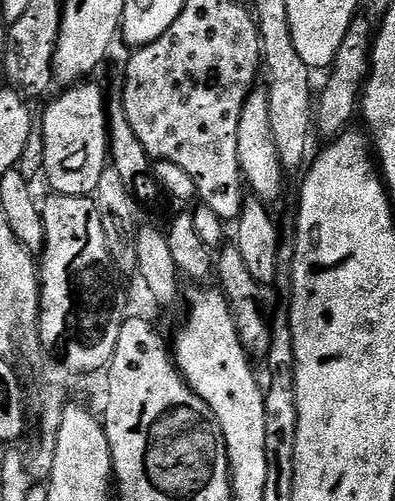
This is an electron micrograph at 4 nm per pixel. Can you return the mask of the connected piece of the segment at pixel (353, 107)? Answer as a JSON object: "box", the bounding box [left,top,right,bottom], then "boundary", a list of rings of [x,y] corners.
{"box":[316,16,372,142],"boundary":[[[355,16],[348,26],[348,34],[344,34],[344,42],[340,42],[340,50],[336,50],[336,58],[328,69],[330,77],[316,96],[316,132],[326,142],[335,140],[351,127],[350,119],[359,111],[366,80],[370,76],[372,28],[370,32],[370,24],[364,16]]]}

